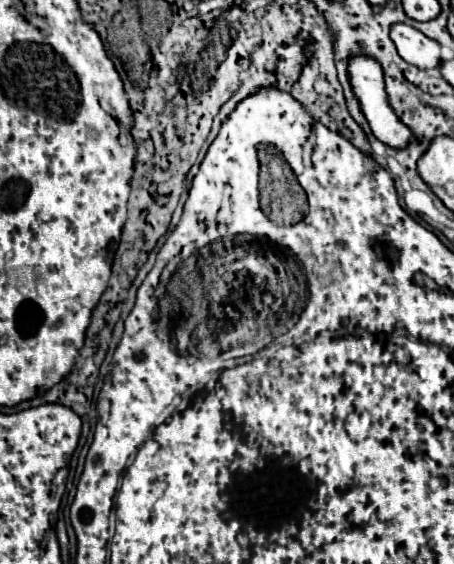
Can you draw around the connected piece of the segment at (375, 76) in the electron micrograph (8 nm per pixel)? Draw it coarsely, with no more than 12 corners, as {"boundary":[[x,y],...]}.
{"boundary":[[370,57],[348,71],[374,135],[394,149],[414,137],[396,117],[384,73]]}

